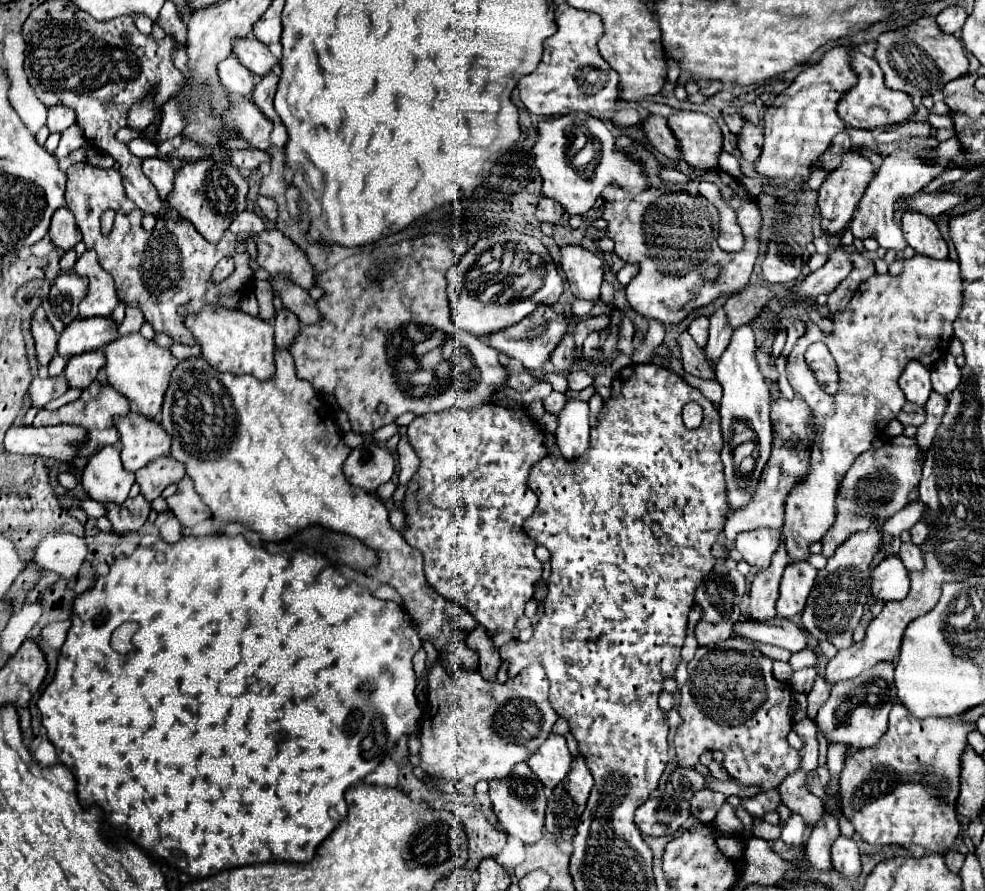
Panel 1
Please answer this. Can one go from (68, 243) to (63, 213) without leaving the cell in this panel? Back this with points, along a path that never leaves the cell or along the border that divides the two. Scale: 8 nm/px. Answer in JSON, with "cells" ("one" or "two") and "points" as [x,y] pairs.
{"cells":"one","points":[[70,228]]}

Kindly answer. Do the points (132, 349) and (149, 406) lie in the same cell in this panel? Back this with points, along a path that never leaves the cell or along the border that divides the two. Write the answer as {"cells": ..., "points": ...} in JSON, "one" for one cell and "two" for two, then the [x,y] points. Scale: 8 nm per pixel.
{"cells":"one","points":[[139,358],[133,386]]}

